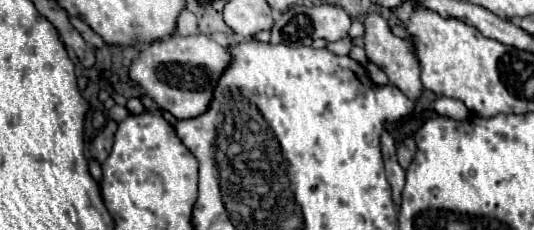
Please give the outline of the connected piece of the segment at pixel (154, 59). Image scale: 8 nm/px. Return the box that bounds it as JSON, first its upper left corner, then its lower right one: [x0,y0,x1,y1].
[130,35,232,119]

